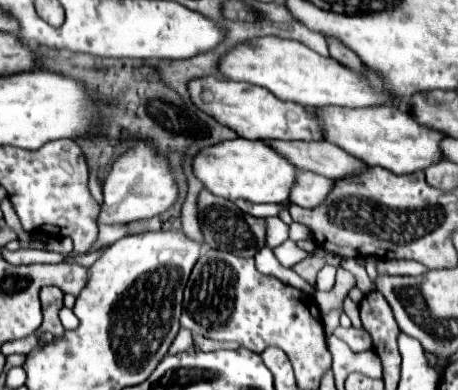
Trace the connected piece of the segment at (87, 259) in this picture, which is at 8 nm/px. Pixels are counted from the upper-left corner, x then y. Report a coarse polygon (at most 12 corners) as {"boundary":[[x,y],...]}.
{"boundary":[[103,250],[86,255],[67,257],[66,262],[89,267],[99,259]]}

